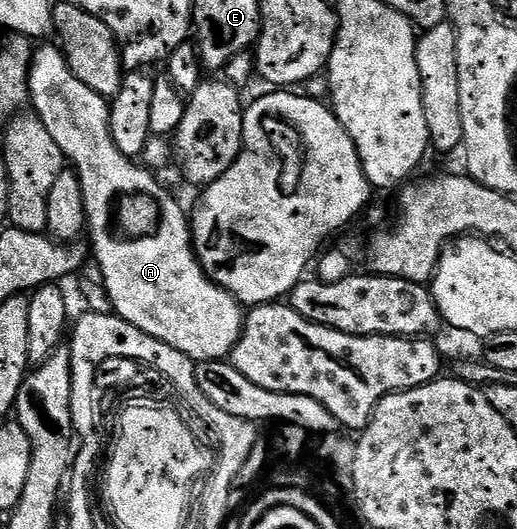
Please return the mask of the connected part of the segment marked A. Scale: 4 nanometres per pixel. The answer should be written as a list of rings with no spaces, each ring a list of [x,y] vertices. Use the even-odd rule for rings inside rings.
[[[39,44],[33,50],[33,57],[31,59],[29,102],[32,104],[33,112],[44,123],[44,127],[48,127],[48,135],[52,135],[52,139],[56,139],[56,147],[60,147],[63,157],[66,158],[74,172],[81,179],[82,190],[84,191],[88,238],[90,237],[94,243],[94,249],[92,245],[92,257],[93,260],[94,257],[98,260],[98,269],[102,272],[102,275],[100,274],[100,282],[111,297],[111,303],[114,307],[113,312],[117,316],[124,318],[128,323],[132,323],[132,327],[140,327],[140,331],[152,335],[152,339],[160,339],[160,343],[168,343],[168,347],[176,347],[176,351],[184,351],[184,355],[188,355],[195,363],[200,361],[221,361],[229,358],[233,354],[236,343],[242,334],[244,309],[228,290],[215,285],[207,273],[203,271],[202,264],[198,262],[198,256],[194,254],[192,225],[188,220],[187,210],[186,213],[182,210],[181,203],[154,178],[157,176],[149,168],[143,167],[137,160],[125,157],[118,150],[110,130],[110,107],[107,98],[101,97],[96,91],[92,91],[92,87],[88,87],[84,83],[80,83],[80,79],[76,79],[76,75],[70,70],[70,64],[66,62],[66,54],[62,52],[57,44],[40,45],[42,44]]]

